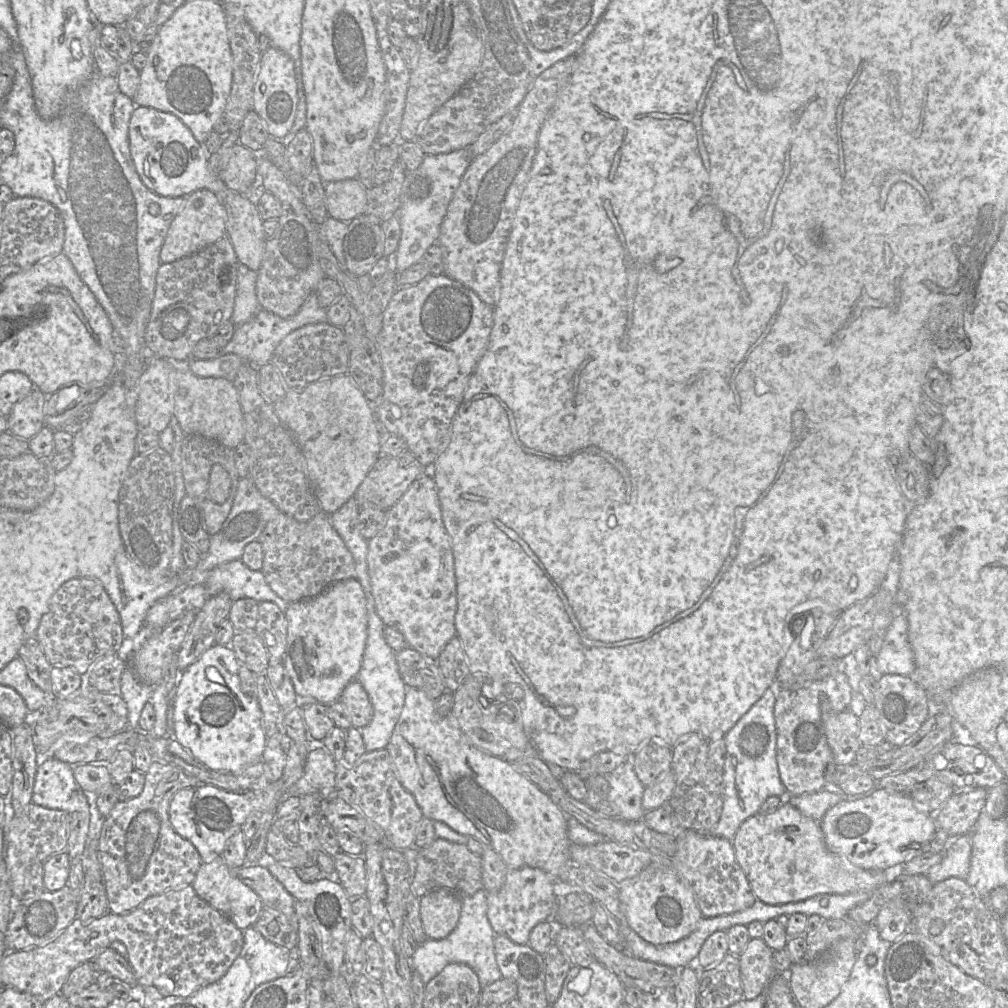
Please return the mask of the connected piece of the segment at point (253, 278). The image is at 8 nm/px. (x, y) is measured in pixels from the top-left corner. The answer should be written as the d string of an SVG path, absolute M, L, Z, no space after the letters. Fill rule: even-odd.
M240 264L237 275L237 290L231 321L239 326L258 314L262 309L256 294L257 272Z

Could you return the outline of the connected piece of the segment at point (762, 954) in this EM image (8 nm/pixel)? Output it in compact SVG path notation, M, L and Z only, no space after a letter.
M751 938L739 956L743 998L752 1000L763 993L773 975L773 950L763 938Z

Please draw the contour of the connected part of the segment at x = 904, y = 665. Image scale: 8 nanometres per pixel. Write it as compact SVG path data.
M899 603L896 607L899 610L884 637L882 648L876 658L877 667L883 674L912 676L915 659L909 642L908 618Z

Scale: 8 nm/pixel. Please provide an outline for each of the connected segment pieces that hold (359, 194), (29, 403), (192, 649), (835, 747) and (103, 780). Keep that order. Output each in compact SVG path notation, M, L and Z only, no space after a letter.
M357 178L325 183L325 198L329 216L340 221L352 221L367 208L367 189Z
M34 388L17 402L7 417L7 432L17 438L30 440L44 426L46 395Z
M220 592L207 599L204 606L197 612L177 652L179 671L185 671L203 652L215 644L217 630L222 621L228 618L233 602L225 592Z
M828 699L821 700L821 717L825 735L837 766L855 762L861 747L859 741L859 718L850 710L835 710Z
M90 762L85 764L70 764L74 780L79 789L86 795L98 796L109 790L113 783L106 764L110 762Z

